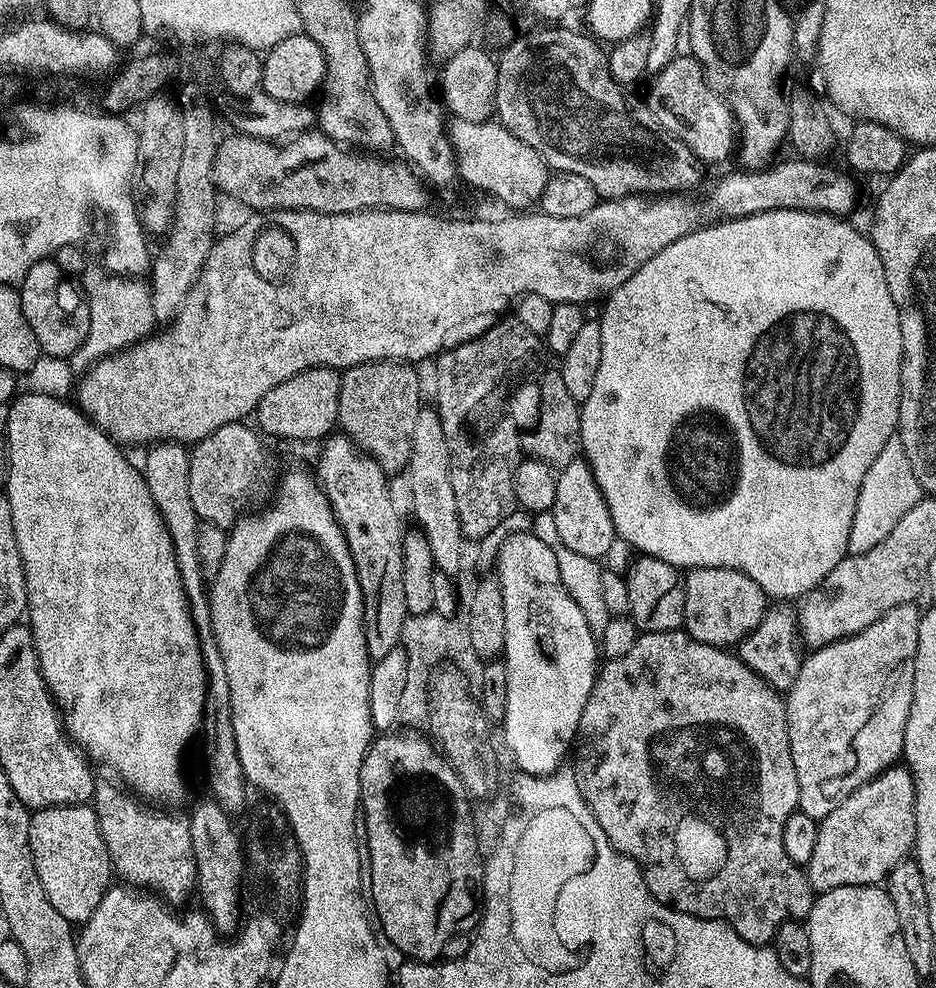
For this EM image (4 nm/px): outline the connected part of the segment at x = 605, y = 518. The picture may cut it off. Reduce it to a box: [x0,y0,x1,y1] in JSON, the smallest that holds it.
[551,458,618,561]

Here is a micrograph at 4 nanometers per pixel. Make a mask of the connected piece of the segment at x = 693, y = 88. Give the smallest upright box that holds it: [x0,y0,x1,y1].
[646,54,738,164]

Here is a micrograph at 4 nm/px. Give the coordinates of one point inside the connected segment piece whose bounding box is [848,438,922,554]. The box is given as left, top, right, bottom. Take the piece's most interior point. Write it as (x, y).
(889, 490)

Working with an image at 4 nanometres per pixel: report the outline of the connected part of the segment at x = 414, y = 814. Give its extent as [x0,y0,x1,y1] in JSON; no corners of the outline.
[360,730,480,962]

